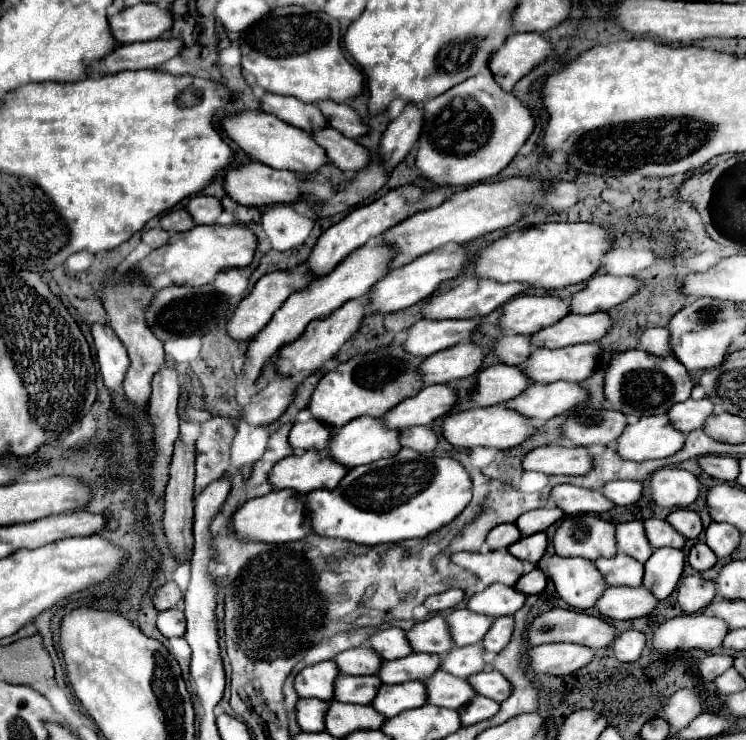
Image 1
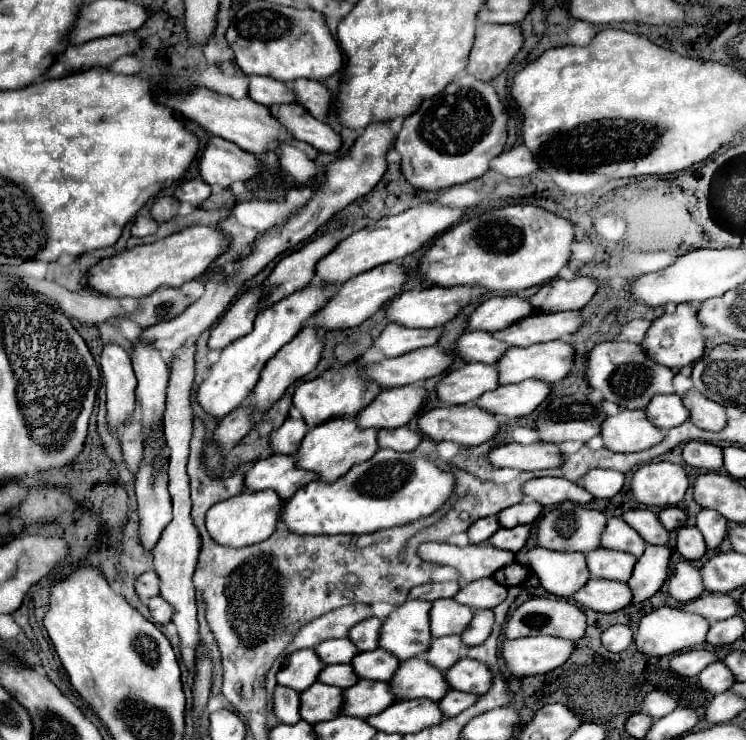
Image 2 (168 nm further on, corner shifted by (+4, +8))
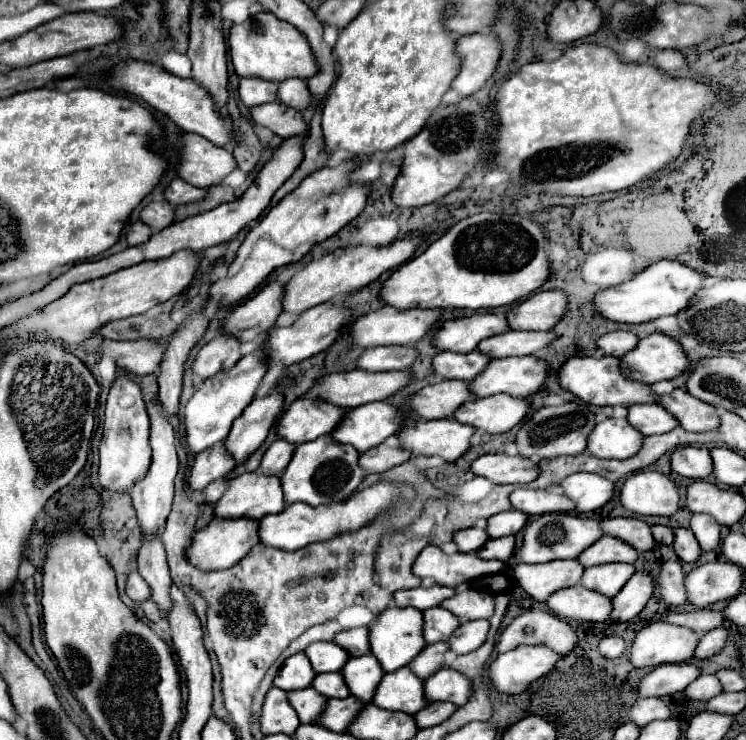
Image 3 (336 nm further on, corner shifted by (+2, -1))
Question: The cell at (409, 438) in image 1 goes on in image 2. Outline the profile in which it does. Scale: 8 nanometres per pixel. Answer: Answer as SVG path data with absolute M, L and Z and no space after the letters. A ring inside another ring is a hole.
M408 426L378 432L378 446L390 448L390 450L396 450L396 452L412 452L420 444L420 440L422 440L422 436Z

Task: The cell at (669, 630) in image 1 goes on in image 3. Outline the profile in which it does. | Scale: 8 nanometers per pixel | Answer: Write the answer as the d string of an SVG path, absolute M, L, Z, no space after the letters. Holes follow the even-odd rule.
M656 621L644 627L630 649L630 661L634 667L658 667L664 663L682 663L694 657L700 635L676 627L668 621Z

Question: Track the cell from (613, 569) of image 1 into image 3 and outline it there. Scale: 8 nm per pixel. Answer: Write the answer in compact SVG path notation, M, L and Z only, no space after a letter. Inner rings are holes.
M606 563L606 565L594 565L584 571L582 585L592 591L600 591L602 595L614 597L618 591L628 583L628 579L634 575L634 565L628 563ZM612 589L616 591L612 595Z

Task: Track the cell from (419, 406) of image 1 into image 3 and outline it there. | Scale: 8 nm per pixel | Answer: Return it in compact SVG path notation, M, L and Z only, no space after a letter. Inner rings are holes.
M386 401L366 403L362 407L350 409L334 429L332 437L364 453L396 435L402 429L402 423L404 417L394 405Z

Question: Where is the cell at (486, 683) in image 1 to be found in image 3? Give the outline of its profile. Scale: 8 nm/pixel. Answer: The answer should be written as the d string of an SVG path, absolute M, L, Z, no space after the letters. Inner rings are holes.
M444 667L438 671L438 675L432 675L424 681L426 697L430 701L450 701L456 705L466 705L466 701L472 697L472 681L466 675L460 675L458 671Z

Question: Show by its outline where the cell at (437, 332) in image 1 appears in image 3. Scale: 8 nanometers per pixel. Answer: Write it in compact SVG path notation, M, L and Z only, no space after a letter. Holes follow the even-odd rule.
M382 345L370 347L360 355L358 367L366 371L398 371L410 369L410 365L418 359L416 347L410 345Z

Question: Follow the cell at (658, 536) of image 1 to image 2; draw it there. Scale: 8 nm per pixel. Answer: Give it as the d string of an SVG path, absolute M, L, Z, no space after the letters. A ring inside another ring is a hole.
M648 508L624 512L622 520L628 522L644 538L646 544L666 544L668 542L668 532L660 524L656 512L648 510Z

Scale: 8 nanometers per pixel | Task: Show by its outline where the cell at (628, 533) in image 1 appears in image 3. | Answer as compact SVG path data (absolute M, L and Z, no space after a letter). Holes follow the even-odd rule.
M604 535L602 539L598 539L592 547L588 547L578 557L578 561L584 567L592 567L592 565L600 565L600 563L616 563L616 561L634 563L636 559L638 559L638 551L634 547L630 547L628 543L624 543L616 537L610 537L610 535Z

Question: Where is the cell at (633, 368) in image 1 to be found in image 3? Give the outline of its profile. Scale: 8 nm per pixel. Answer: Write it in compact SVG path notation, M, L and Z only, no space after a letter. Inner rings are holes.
M612 355L602 357L572 357L568 359L560 369L560 385L566 391L572 391L576 397L580 397L586 403L592 405L638 405L638 403L656 403L658 395L652 391L648 383L634 381L626 377L626 373L620 367L620 359Z

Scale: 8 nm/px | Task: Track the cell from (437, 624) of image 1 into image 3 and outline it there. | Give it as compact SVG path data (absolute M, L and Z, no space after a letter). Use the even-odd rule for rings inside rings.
M388 607L378 615L376 625L370 629L370 651L380 661L382 669L386 673L396 671L398 667L404 667L406 663L412 663L412 659L426 647L424 635L422 635L424 619L422 611L414 611L414 607Z

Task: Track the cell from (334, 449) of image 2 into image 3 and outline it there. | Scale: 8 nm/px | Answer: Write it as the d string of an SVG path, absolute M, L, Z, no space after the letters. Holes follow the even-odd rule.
M322 435L320 439L298 445L290 465L284 469L280 477L286 503L292 505L296 501L302 501L318 507L322 503L344 501L358 489L358 485L366 477L366 471L358 465L358 457L360 457L360 451L356 451L350 445L342 447L342 443L332 439L332 435Z

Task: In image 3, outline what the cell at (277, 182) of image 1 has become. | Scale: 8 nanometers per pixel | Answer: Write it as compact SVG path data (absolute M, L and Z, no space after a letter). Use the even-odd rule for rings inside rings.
M184 133L180 145L182 161L178 173L194 187L208 189L212 185L220 185L222 179L236 169L236 159L232 157L232 151L218 147L200 135Z

